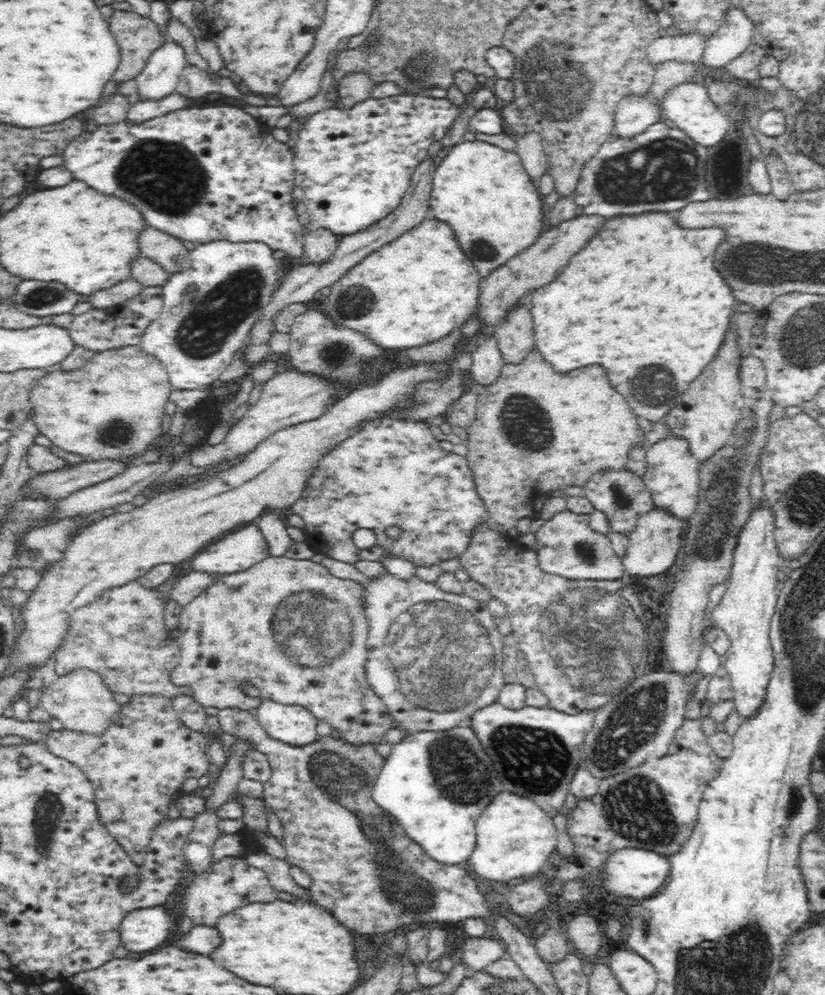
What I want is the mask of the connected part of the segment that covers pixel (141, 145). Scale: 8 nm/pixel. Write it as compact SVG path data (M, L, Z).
M208 106L208 108L185 108L168 112L166 115L152 118L141 124L134 124L124 120L116 125L100 126L94 132L87 131L80 136L73 138L66 146L63 156L63 166L72 172L76 180L84 180L90 188L102 192L102 194L112 194L118 198L126 198L126 202L138 206L142 212L147 225L161 232L170 234L175 238L188 240L194 244L204 244L206 242L226 240L228 242L263 242L272 250L283 250L290 256L304 256L305 233L303 226L298 221L295 211L295 202L292 198L294 190L293 152L291 144L280 142L270 135L267 126L248 126L240 122L226 122L226 116L222 114L222 108L218 106Z

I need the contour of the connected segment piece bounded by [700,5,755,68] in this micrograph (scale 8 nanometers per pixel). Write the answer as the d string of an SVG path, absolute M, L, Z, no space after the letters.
M732 5L720 28L705 40L700 61L710 68L726 67L753 45L754 33L754 23L741 8Z

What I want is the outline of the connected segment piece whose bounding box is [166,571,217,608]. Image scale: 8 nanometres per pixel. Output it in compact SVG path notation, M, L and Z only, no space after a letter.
M192 571L172 586L172 592L166 599L178 603L183 608L196 596L203 594L216 580L217 576L214 573Z

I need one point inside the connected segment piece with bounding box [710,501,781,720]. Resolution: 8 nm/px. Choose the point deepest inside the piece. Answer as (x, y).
(745, 612)

